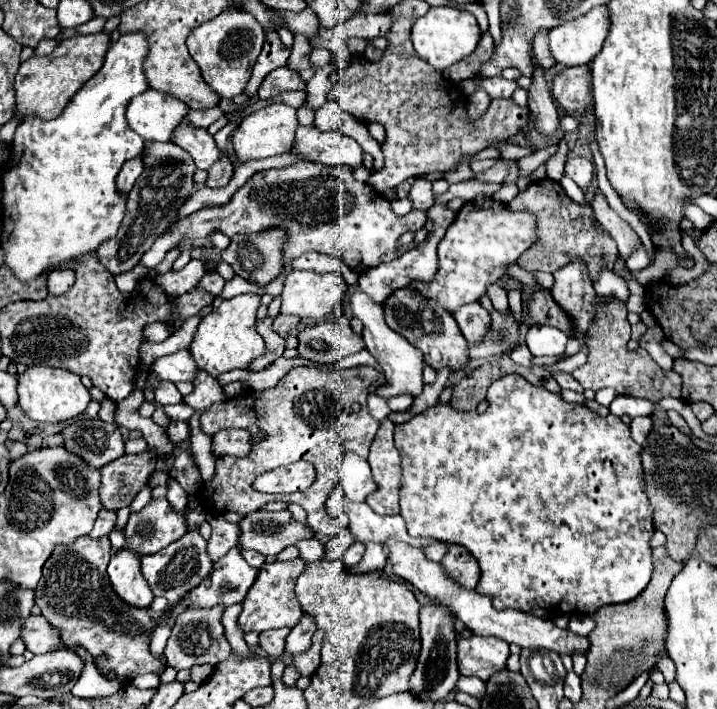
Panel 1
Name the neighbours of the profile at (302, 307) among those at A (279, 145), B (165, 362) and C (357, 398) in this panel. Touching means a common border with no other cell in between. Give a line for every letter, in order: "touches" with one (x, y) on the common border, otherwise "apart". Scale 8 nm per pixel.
A: apart
B: apart
C: apart

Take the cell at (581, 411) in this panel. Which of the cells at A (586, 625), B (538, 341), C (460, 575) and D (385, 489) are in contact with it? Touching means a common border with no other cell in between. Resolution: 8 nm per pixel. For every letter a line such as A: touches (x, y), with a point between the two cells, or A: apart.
A: touches (579, 613)
B: apart
C: touches (473, 556)
D: touches (401, 466)

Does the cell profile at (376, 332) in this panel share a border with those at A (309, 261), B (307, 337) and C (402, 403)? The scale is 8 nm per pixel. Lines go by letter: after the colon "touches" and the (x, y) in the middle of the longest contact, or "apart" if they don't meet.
A: apart
B: touches (363, 340)
C: touches (401, 394)

